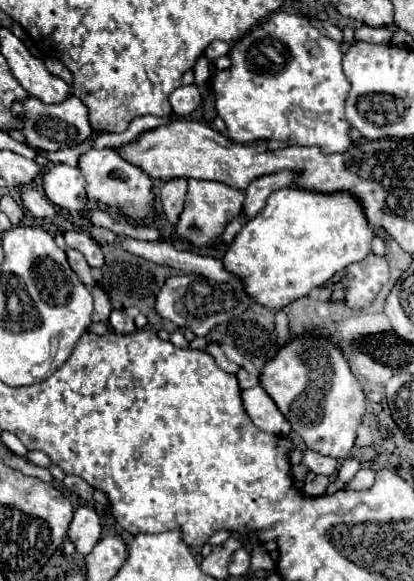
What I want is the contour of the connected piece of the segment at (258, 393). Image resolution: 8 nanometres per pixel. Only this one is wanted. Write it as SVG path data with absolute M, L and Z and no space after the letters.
M257 385L257 387L241 391L241 399L243 399L243 407L245 407L247 415L261 431L281 435L281 437L289 435L291 427L289 427L287 419L281 415L281 411L273 403L273 399L265 393L263 387Z

